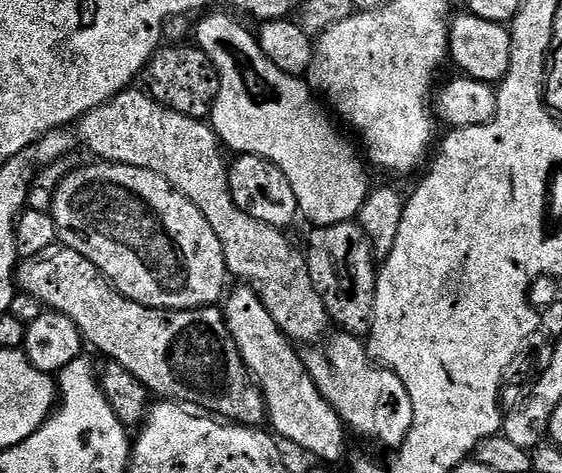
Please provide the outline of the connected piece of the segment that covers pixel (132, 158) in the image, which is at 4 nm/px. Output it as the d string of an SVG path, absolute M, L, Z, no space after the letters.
M128 90L125 92L118 92L113 98L109 98L107 102L101 106L97 106L93 110L89 110L77 122L77 140L80 145L83 144L92 152L92 157L98 158L100 161L109 164L124 164L125 166L137 166L145 170L153 170L153 174L161 174L161 178L165 178L165 182L169 182L177 190L181 190L185 194L185 198L189 198L189 202L193 202L193 206L197 206L197 210L201 210L201 214L205 214L205 218L209 222L209 226L213 226L213 234L217 234L218 240L221 241L221 250L225 254L225 262L227 263L227 271L232 277L235 276L236 281L242 282L246 287L252 288L257 294L257 298L261 298L261 302L265 306L265 310L269 310L269 314L273 314L273 318L277 322L277 326L288 340L298 342L303 346L311 346L316 342L322 341L329 332L329 317L325 310L325 302L321 302L321 298L317 294L317 290L313 286L313 278L309 278L309 266L307 265L307 257L302 251L295 249L295 244L291 240L287 240L288 233L281 228L274 228L265 222L257 222L257 218L249 218L249 214L245 214L245 210L241 210L241 206L237 206L237 202L233 202L233 194L229 190L229 178L227 177L229 171L228 161L223 161L224 149L221 147L220 139L216 136L214 129L210 123L203 120L194 120L191 116L181 114L177 110L167 108L163 104L158 104L151 95L146 91Z

